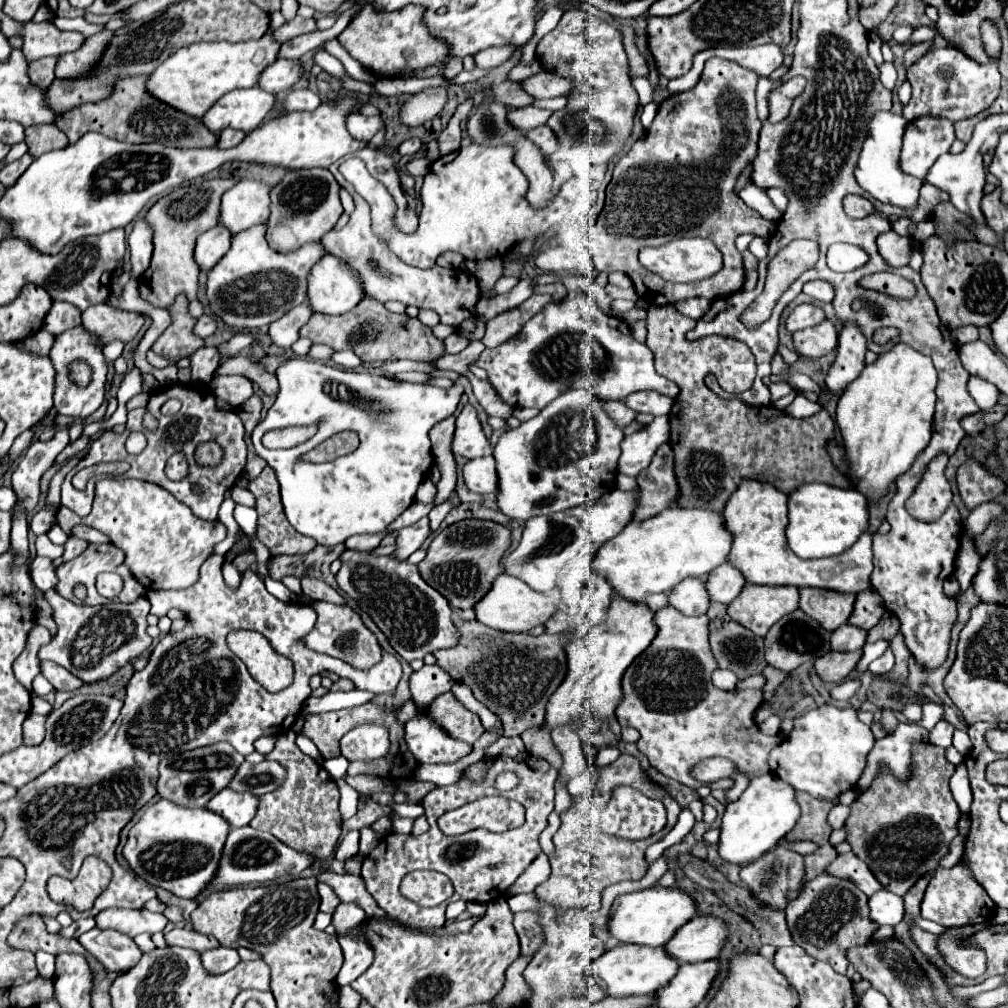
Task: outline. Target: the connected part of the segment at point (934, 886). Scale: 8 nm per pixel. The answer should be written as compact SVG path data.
M960 860L954 868L938 868L934 872L922 900L922 918L934 920L946 928L954 928L954 926L966 926L966 924L980 924L986 920L982 918L982 914L992 916L994 908L996 908L994 902L988 898L988 894L984 894L984 888L970 874L964 860Z

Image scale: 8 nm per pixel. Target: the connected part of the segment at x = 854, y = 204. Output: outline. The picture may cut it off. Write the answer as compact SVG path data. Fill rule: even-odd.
M846 196L844 198L844 210L852 218L866 218L868 214L876 212L872 202L868 198L864 198L864 196Z

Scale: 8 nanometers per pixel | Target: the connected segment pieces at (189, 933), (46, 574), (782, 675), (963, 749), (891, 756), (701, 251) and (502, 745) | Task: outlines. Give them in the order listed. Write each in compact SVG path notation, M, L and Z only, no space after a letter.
M174 928L166 934L166 942L168 946L182 946L182 948L194 948L194 950L212 950L218 948L218 940L200 932L194 932L190 928Z
M36 556L34 562L32 562L32 566L30 566L30 576L32 576L34 586L36 586L40 592L48 592L48 590L56 588L56 584L58 584L56 566L52 564L52 560L49 558Z
M766 666L762 672L768 678L768 686L764 686L764 696L772 698L772 694L776 692L776 688L786 680L786 672L774 668L774 666Z
M956 730L954 732L954 748L960 754L968 754L968 750L972 748L972 742L970 742L970 736L968 736L966 730Z
M900 722L896 732L892 736L876 740L874 748L866 756L866 768L858 780L858 790L866 790L870 780L876 776L880 764L888 764L888 768L900 776L906 778L910 774L910 746L912 742L926 742L928 740L928 730L918 726L918 724L908 724Z
M678 238L672 240L664 246L656 246L656 248L642 248L640 250L640 262L646 270L658 274L664 280L670 282L696 282L696 280L704 280L710 278L712 274L716 274L722 266L722 254L720 250L712 244L712 240L704 240L704 238Z
M520 736L514 738L501 737L485 749L485 755L491 758L498 756L514 757L525 752L525 750L524 742Z

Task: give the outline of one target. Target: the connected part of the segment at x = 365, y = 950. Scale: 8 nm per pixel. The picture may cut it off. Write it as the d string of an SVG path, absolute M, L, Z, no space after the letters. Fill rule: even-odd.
M354 926L348 930L346 936L338 936L340 946L344 950L344 964L338 972L338 986L348 986L352 984L368 966L368 962L372 962L372 948L364 946L364 942L360 942L360 928Z

